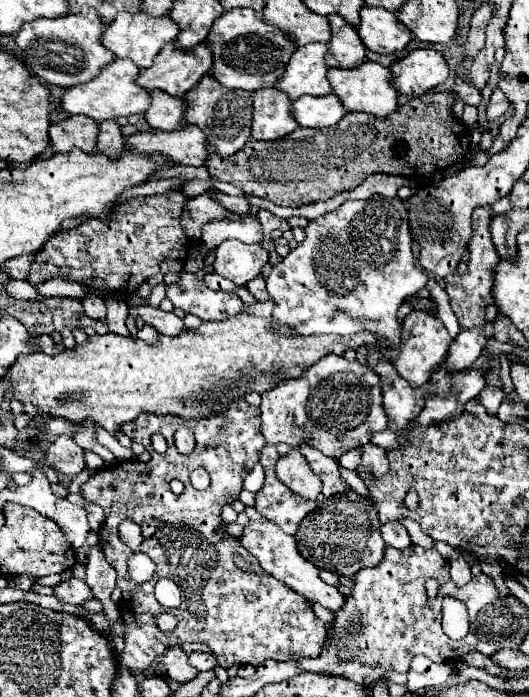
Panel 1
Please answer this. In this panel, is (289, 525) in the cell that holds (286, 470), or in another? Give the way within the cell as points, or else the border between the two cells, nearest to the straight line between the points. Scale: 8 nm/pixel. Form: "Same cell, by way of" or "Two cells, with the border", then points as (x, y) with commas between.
Two cells, with the border (280, 456), (275, 467), (276, 476), (280, 479), (280, 482), (283, 482), (294, 494), (302, 496), (302, 498), (320, 499)

